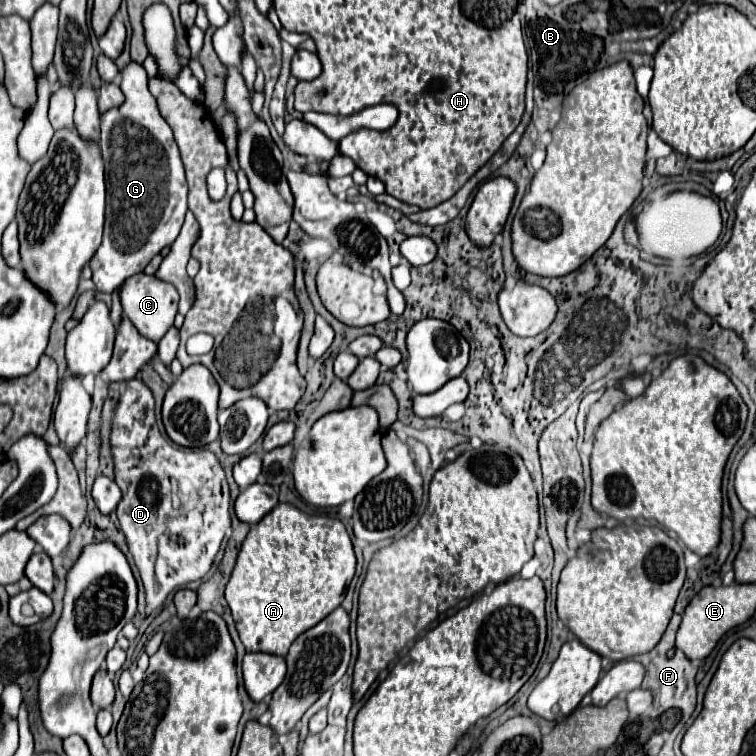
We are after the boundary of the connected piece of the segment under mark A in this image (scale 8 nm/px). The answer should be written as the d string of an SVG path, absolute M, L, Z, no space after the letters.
M278 504L256 526L250 528L230 582L226 584L226 600L246 652L266 652L286 656L290 644L308 628L316 626L344 600L346 586L354 578L356 556L352 540L338 518L312 516L292 504Z

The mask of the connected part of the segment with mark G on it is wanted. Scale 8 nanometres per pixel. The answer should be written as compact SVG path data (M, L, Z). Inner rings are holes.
M130 62L122 68L120 90L126 96L124 104L100 116L100 152L106 170L106 224L102 246L90 260L96 290L108 294L126 278L142 272L156 254L176 240L188 210L188 186L180 152L170 126L156 108L154 96L148 92L148 74L142 64Z

